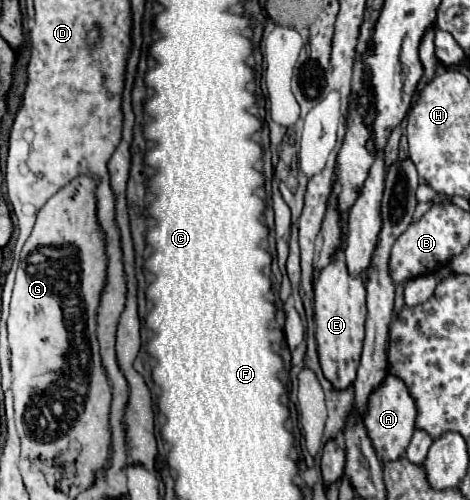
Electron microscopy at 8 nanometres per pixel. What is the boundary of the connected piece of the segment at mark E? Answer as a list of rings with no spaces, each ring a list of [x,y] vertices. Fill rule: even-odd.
[[[344,260],[330,262],[318,276],[314,286],[314,322],[318,358],[326,380],[336,390],[346,390],[356,380],[360,366],[360,354],[364,344],[364,320],[366,320],[366,288],[362,278],[352,278]]]

